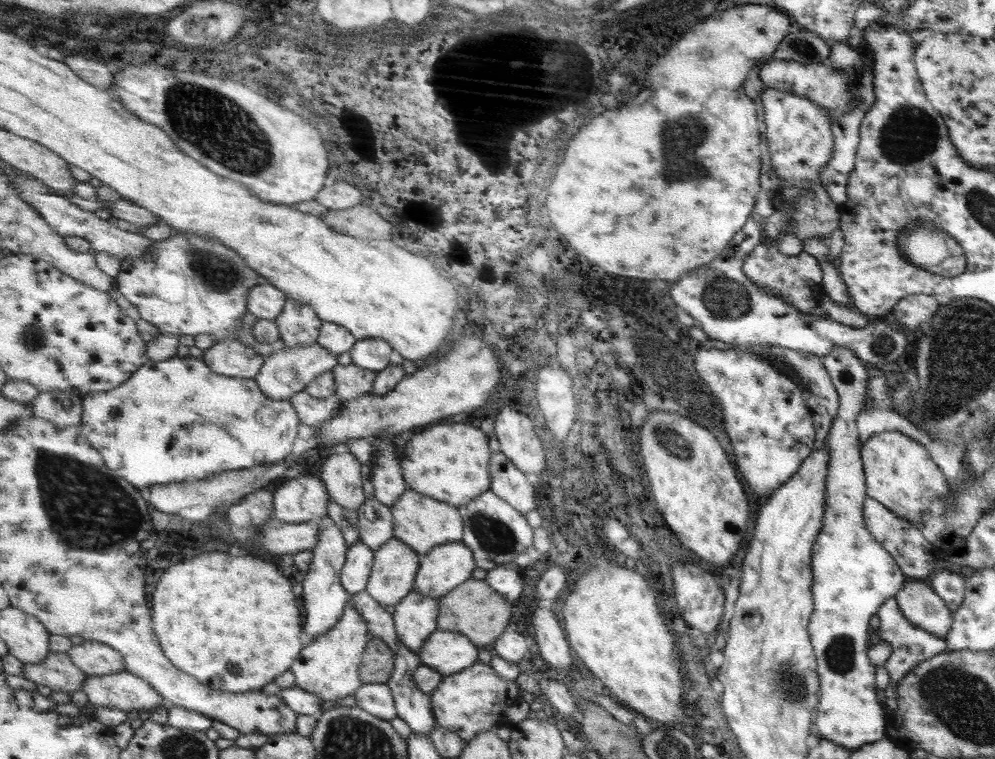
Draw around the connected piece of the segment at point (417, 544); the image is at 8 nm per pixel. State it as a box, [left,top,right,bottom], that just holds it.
[393,490,465,556]

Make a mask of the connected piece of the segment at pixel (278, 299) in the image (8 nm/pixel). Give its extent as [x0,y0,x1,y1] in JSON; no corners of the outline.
[249,282,289,320]

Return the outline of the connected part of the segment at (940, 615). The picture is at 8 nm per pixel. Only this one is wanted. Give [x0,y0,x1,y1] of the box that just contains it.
[895,582,953,642]

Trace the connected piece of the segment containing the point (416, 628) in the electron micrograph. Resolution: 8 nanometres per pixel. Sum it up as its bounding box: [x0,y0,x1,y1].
[395,590,441,656]

